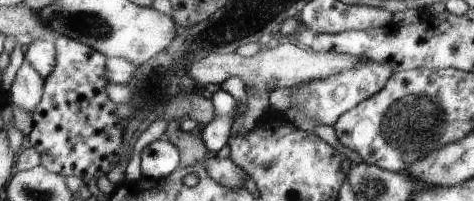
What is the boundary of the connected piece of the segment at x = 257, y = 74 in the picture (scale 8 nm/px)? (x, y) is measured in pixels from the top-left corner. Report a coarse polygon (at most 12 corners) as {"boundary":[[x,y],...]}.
{"boundary":[[292,39],[246,56],[211,54],[200,85],[243,79],[249,105],[269,93],[351,71],[366,58],[314,52]]}

